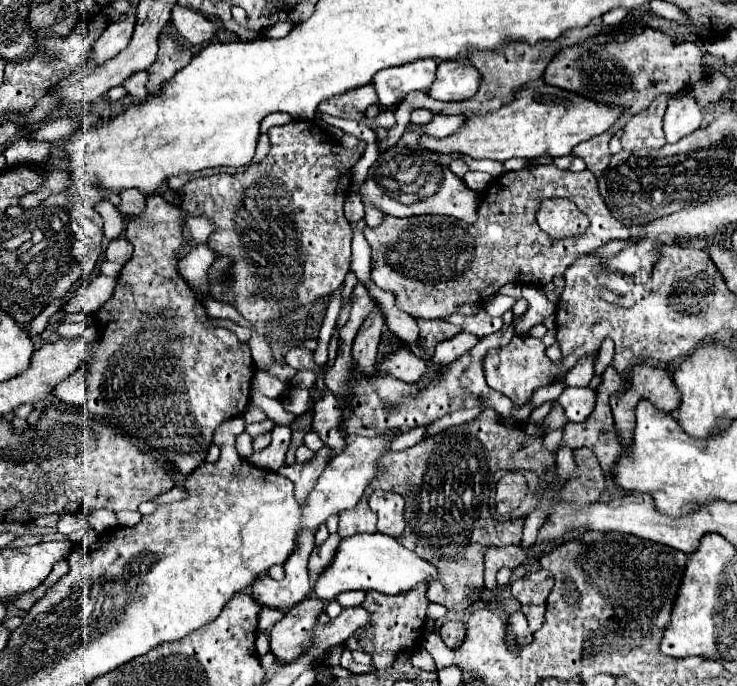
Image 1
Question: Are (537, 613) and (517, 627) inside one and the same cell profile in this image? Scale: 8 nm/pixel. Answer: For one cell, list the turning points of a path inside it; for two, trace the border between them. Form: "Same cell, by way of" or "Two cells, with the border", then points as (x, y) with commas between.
Two cells, with the border (521, 611), (524, 613), (524, 616), (526, 616), (529, 629), (533, 633)

